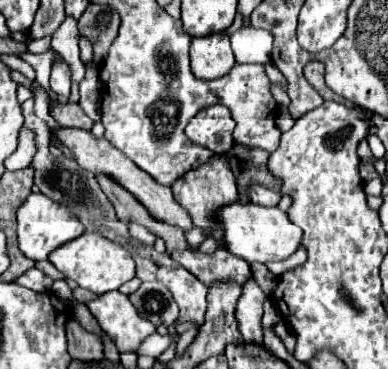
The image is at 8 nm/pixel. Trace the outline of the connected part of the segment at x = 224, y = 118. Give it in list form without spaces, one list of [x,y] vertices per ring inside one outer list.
[[[208,106],[200,110],[186,126],[186,136],[216,154],[224,154],[234,144],[232,140],[234,120],[226,106]]]

